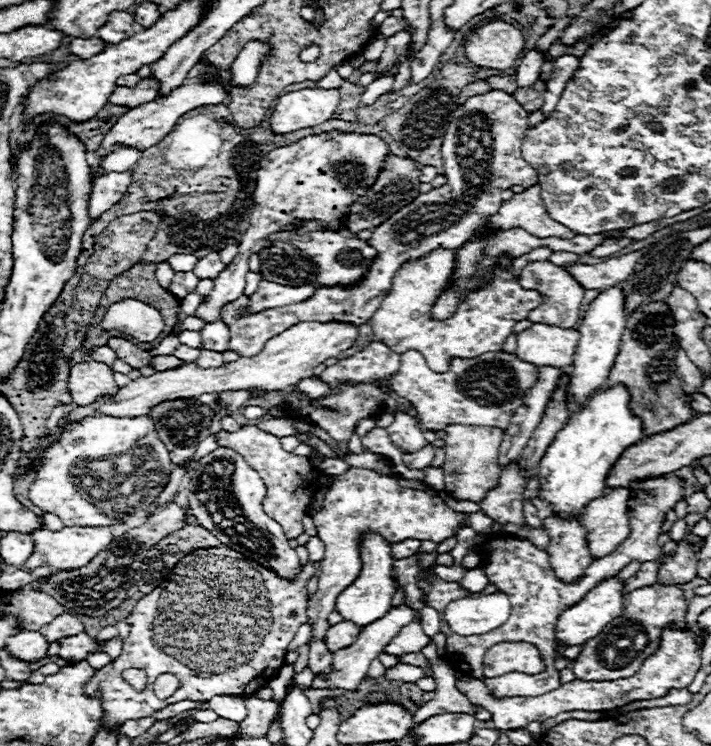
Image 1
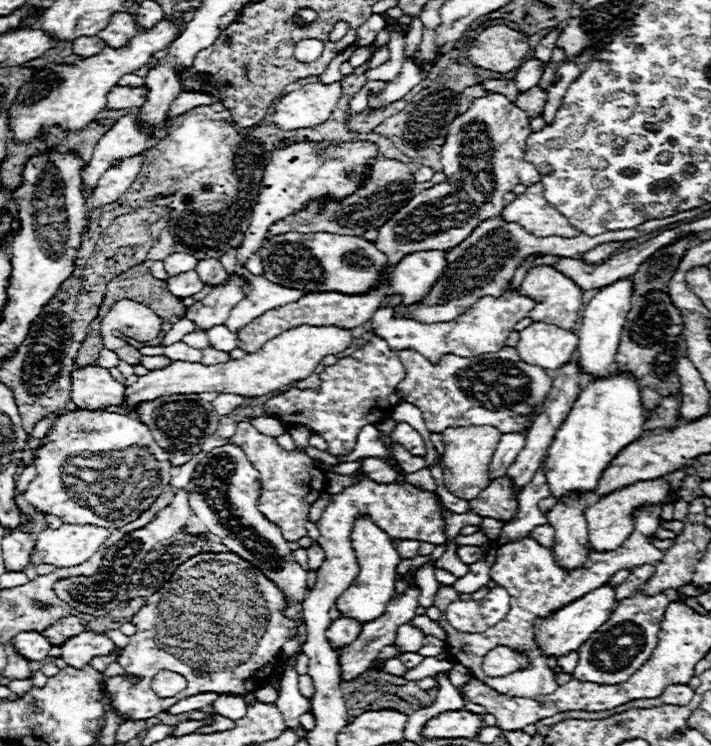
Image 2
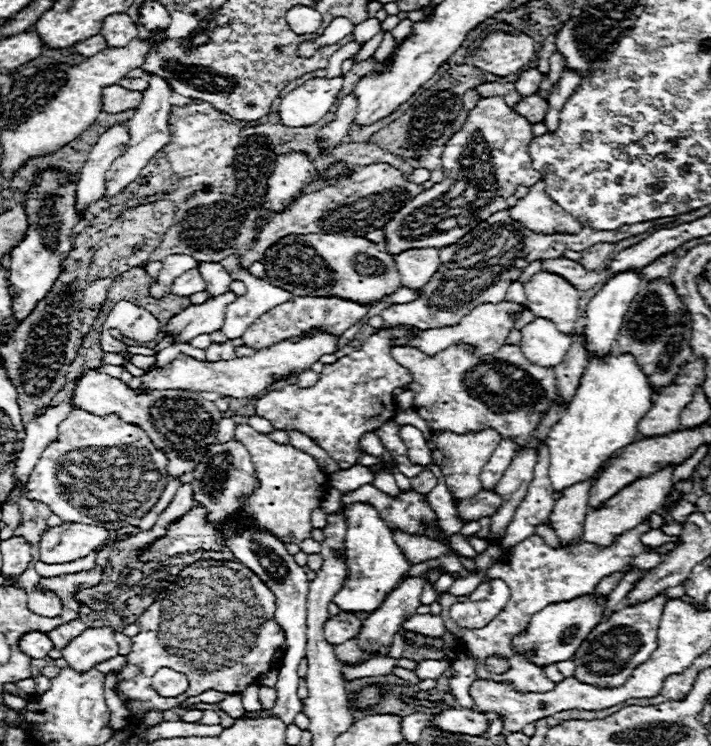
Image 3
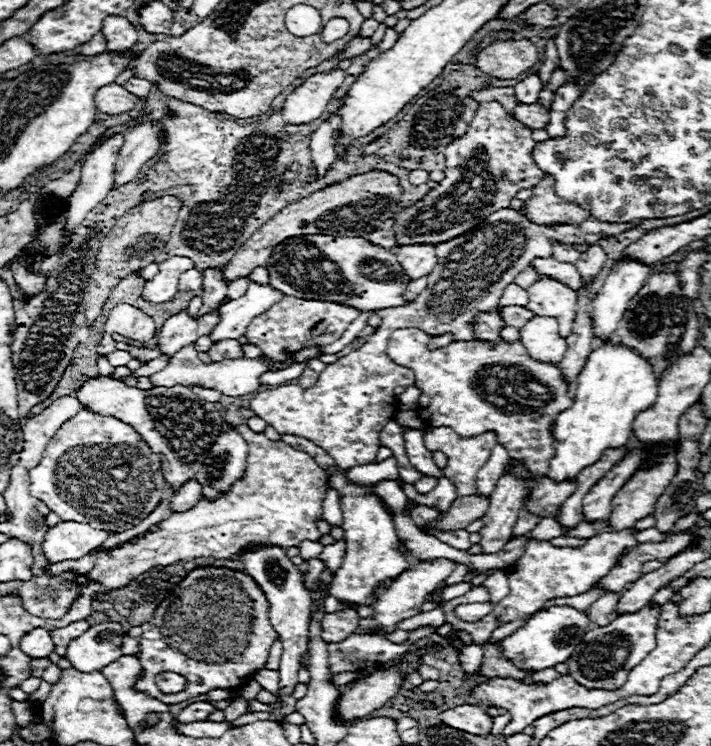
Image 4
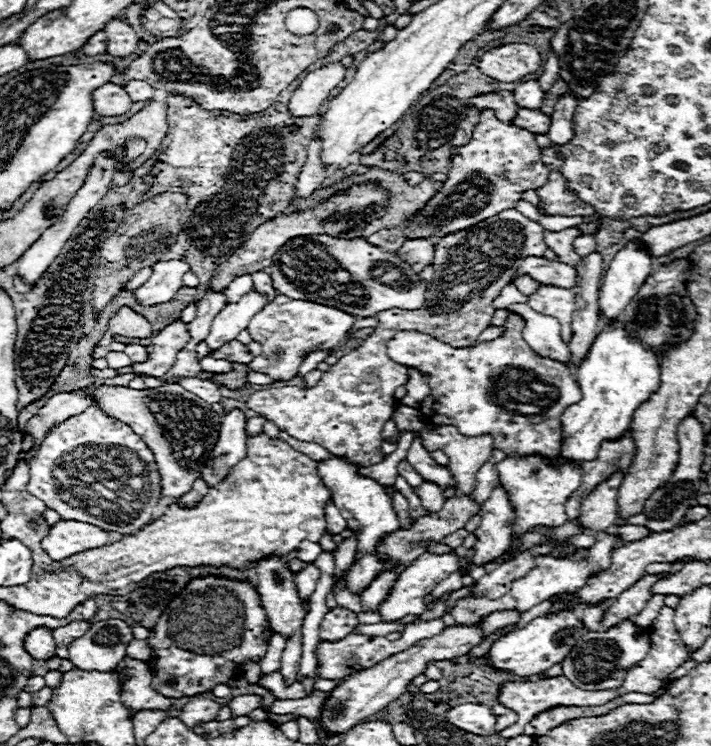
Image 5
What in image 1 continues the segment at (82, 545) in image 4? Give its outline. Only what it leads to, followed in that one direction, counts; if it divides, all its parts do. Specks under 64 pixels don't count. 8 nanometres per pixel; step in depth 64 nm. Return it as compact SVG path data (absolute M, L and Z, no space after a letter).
M64 526L58 532L52 530L36 530L32 532L34 538L34 550L26 564L22 566L24 570L34 570L38 566L52 566L56 570L74 570L86 566L100 550L104 550L112 542L112 534L106 526Z

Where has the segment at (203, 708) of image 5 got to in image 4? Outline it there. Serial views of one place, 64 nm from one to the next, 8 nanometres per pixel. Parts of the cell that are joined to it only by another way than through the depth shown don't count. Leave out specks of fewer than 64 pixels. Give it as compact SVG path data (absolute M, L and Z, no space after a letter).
M194 702L190 704L188 708L184 708L176 720L182 722L182 724L188 724L188 722L198 722L198 720L206 720L210 712L214 712L216 708L214 706L202 706L202 702Z

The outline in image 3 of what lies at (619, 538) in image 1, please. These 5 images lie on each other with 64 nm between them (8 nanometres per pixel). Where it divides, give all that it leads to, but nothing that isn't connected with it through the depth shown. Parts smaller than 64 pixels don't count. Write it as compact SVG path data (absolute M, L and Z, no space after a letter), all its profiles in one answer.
M660 470L652 476L646 476L642 480L632 482L630 486L622 488L618 494L614 494L614 498L610 498L602 508L598 510L590 510L586 514L584 520L584 532L582 532L582 540L586 542L594 542L598 546L610 546L614 544L614 538L618 538L622 532L632 530L634 526L638 526L644 518L648 518L652 512L660 510L664 504L664 498L668 494L672 486L672 470Z

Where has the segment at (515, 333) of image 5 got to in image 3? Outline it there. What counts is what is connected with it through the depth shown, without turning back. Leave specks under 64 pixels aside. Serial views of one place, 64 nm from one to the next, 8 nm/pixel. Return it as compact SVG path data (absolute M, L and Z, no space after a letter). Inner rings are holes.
M504 344L498 352L486 356L474 356L468 346L452 346L436 356L426 356L412 346L398 346L398 364L408 368L408 372L412 374L412 382L404 390L414 392L414 408L428 422L432 432L452 430L458 434L466 434L474 430L496 428L502 438L514 438L524 450L528 446L528 436L538 426L540 418L550 408L550 404L556 400L554 370L530 364L524 358L520 346ZM542 444L538 448L538 462L534 469L533 480L526 492L526 498L520 502L510 526L506 528L504 542L508 546L514 546L526 540L528 536L534 534L538 524L544 524L548 520L550 510L554 508L552 494L554 490L548 478L548 448L546 444Z

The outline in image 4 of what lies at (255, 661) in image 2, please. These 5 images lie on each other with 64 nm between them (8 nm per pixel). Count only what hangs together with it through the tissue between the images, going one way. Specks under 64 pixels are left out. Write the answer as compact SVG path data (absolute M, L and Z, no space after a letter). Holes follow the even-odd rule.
M200 566L190 570L172 592L158 604L154 616L142 624L144 632L138 638L140 652L136 658L142 662L144 676L136 682L136 690L164 704L178 704L214 688L240 688L254 672L264 670L270 646L280 636L270 624L266 594L250 574L232 568ZM162 670L182 674L188 680L186 692L162 694L154 684L154 676Z

